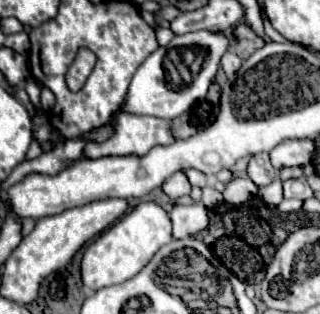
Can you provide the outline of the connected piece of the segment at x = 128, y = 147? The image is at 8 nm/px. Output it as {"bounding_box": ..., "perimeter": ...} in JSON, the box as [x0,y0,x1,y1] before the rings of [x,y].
{"bounding_box":[87,114,175,158],"perimeter":[[[119,114],[115,134],[101,144],[87,144],[87,158],[101,156],[143,156],[153,144],[171,144],[175,138],[169,136],[169,122],[155,116],[133,116]]]}

